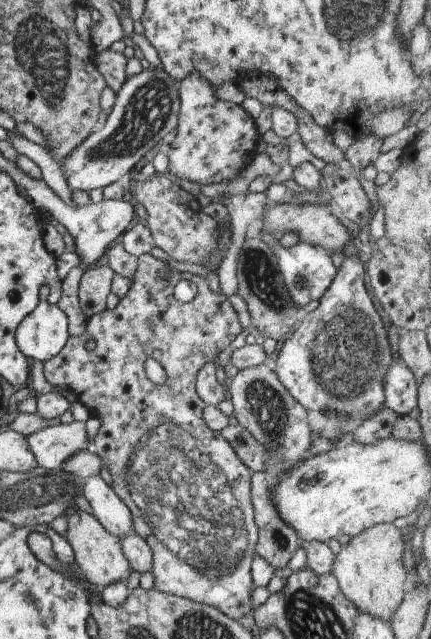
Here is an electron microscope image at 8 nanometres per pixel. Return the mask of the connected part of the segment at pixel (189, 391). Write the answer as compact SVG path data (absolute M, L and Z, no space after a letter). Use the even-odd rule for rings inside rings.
M145 253L136 258L137 269L130 285L129 291L118 300L117 305L113 309L104 309L102 312L91 316L86 320L85 332L78 336L69 336L63 348L46 362L43 362L43 376L46 381L51 384L62 383L65 388L73 392L77 401L81 403L90 415L99 418L99 429L93 437L93 442L90 451L97 454L101 458L104 466L111 476L111 484L114 494L125 504L125 508L131 514L131 532L139 536L146 542L151 552L151 572L153 576L153 589L157 592L179 596L180 598L189 601L207 604L228 618L237 621L241 616L245 616L251 609L251 590L254 586L251 582L250 565L254 553L254 545L257 539L257 528L254 522L254 513L252 510L250 500L250 486L249 480L251 477L250 471L239 461L231 446L223 439L220 432L210 430L203 422L203 408L205 404L195 392L196 375L199 370L207 362L215 361L216 357L234 340L241 331L242 327L239 325L237 314L231 308L228 298L221 294L215 294L208 288L207 280L197 274L189 274L189 272L177 272L177 270L167 269L166 262L161 262L157 258L153 258L150 253ZM180 280L190 280L197 286L197 294L191 302L181 303L173 298L173 287ZM88 340L93 340L95 348L93 350L86 350L85 343ZM147 358L152 358L161 365L165 371L167 379L163 384L152 384L145 375L144 362Z

